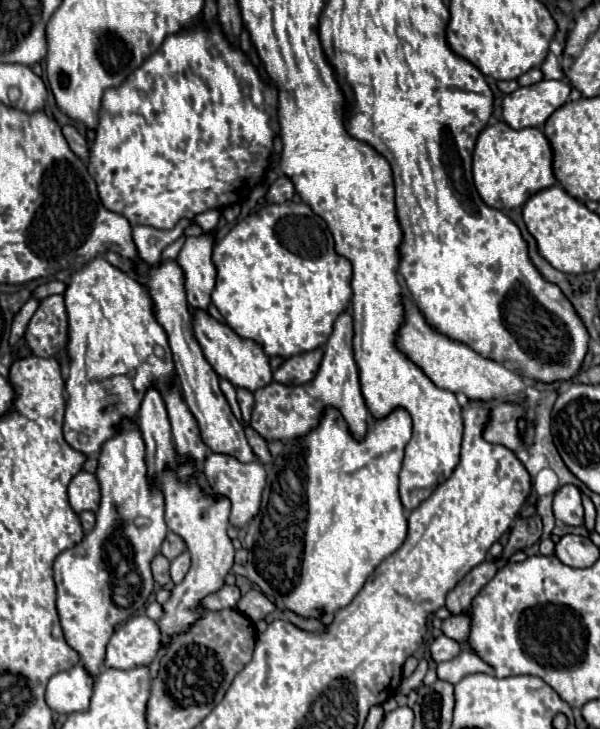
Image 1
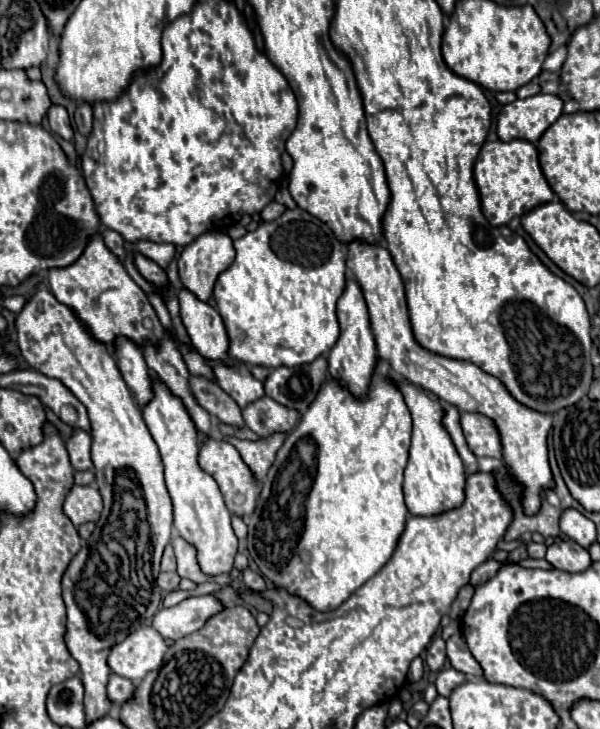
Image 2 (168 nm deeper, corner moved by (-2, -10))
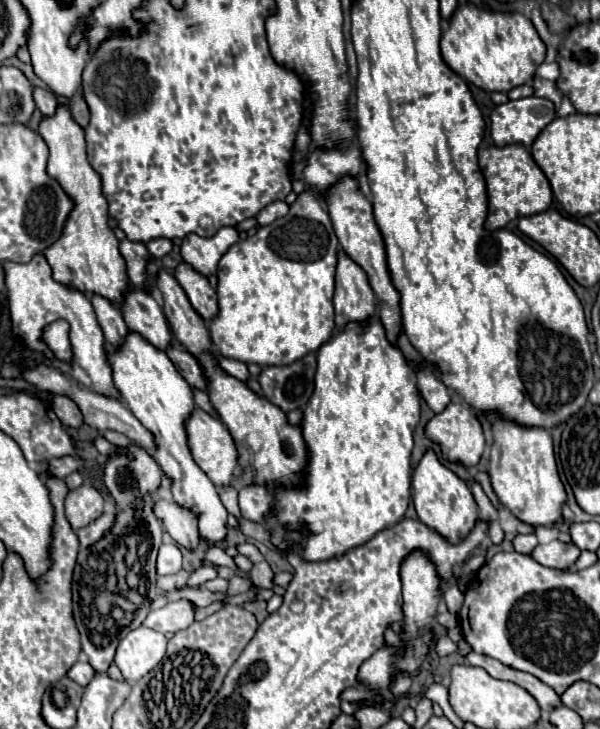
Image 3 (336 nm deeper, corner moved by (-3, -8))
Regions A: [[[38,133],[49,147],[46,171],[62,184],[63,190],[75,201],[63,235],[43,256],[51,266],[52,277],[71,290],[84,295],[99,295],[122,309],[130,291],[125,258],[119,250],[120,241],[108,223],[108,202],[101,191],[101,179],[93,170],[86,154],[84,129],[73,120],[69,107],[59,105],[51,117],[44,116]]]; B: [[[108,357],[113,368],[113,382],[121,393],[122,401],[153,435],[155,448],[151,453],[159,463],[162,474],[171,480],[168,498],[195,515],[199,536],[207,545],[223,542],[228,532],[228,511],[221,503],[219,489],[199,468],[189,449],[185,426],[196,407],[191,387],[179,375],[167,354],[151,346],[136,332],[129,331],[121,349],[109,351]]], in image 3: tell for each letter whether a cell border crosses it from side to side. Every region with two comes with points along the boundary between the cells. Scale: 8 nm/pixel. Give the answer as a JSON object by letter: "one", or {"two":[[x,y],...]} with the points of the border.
{"A":"one","B":"one"}

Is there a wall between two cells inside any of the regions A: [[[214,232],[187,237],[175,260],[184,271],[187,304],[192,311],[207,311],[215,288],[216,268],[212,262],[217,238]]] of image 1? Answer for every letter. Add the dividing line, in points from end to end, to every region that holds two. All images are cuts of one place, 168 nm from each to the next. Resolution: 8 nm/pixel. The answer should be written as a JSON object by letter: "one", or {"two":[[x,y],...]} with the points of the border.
{"A":"one"}

